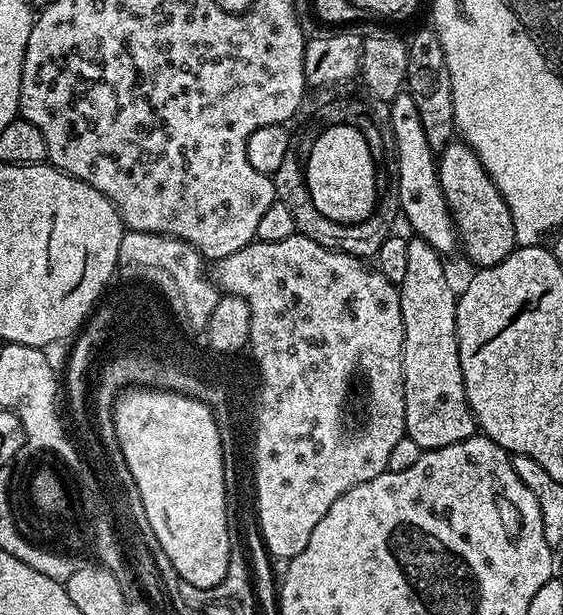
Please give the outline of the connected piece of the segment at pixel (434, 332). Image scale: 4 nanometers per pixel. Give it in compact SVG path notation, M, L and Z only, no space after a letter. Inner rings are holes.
M418 236L407 238L408 261L405 280L397 287L401 300L401 320L403 321L403 379L405 380L405 424L406 437L417 440L423 451L445 448L476 433L475 418L467 407L467 393L461 372L459 345L455 331L456 287L451 287L447 270L443 267L444 255L439 254Z

